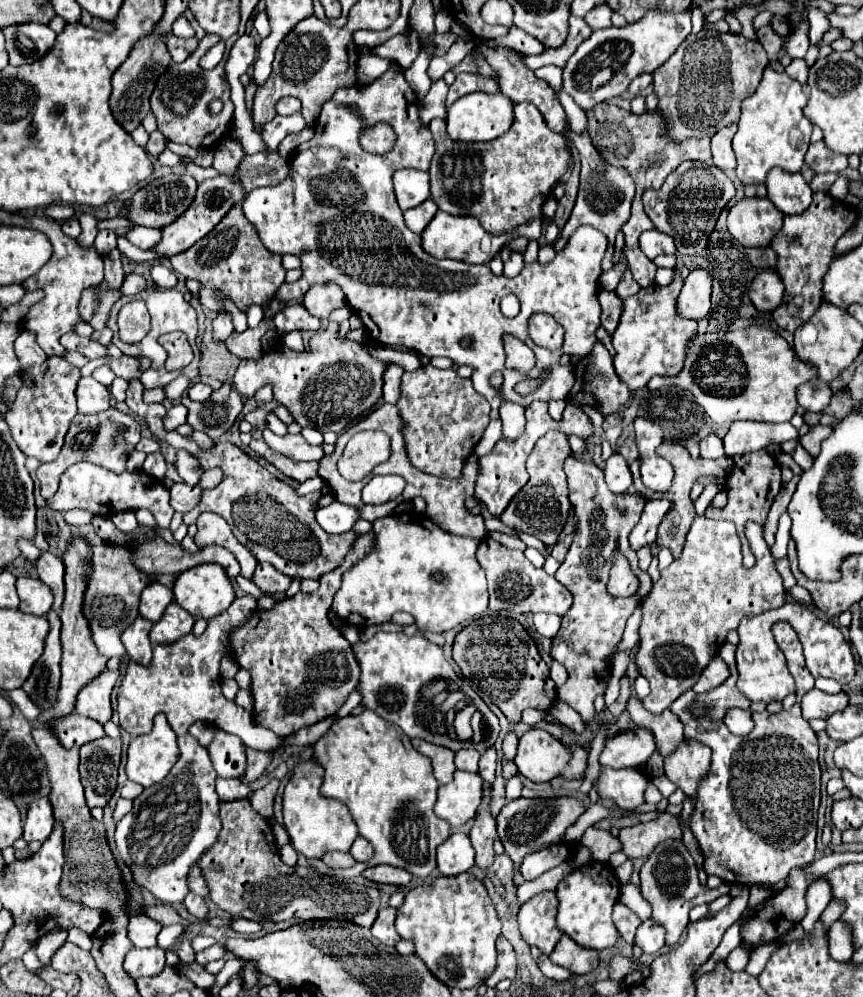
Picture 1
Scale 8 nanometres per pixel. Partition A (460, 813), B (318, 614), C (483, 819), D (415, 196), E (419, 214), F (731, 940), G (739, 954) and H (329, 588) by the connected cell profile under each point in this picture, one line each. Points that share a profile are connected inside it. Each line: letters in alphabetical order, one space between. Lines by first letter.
A
B H
C
D
E
F
G

